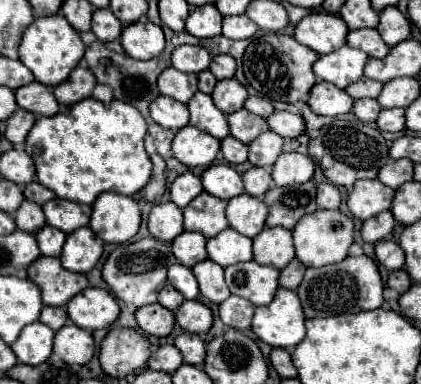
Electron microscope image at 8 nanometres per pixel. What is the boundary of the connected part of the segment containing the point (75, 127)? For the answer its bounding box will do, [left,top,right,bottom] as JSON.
[25,98,153,204]

